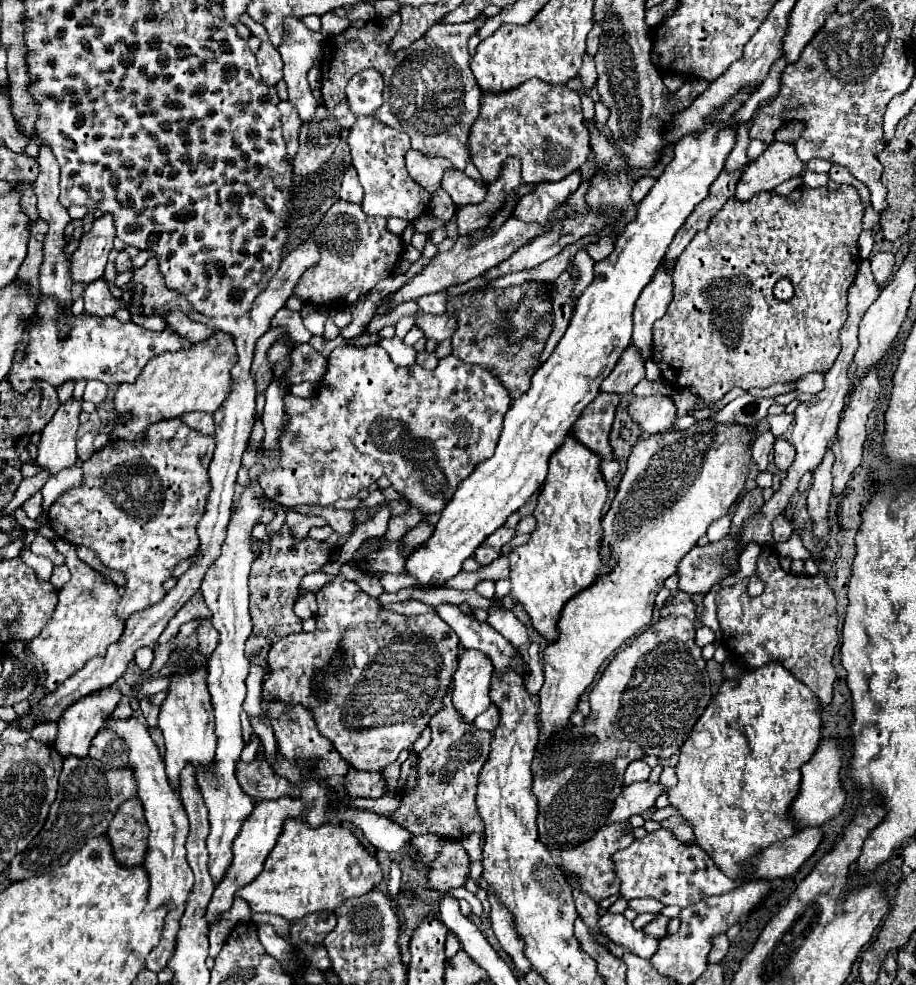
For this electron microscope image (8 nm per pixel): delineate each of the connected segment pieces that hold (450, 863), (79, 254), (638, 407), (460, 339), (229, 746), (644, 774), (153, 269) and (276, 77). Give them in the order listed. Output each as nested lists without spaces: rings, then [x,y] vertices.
[[[447,840],[437,852],[437,860],[429,866],[425,888],[449,892],[461,888],[469,876],[469,856],[459,840]]]
[[[105,214],[93,222],[93,228],[81,238],[77,250],[71,256],[71,278],[81,286],[89,286],[103,276],[107,256],[113,250],[115,226],[113,216]]]
[[[669,396],[633,398],[629,404],[629,416],[643,432],[667,432],[675,420],[675,404]]]
[[[525,282],[521,286],[511,286],[511,288],[505,288],[505,290],[495,290],[495,288],[469,290],[465,294],[457,294],[457,296],[447,298],[447,312],[453,314],[457,318],[457,322],[459,322],[459,328],[451,338],[453,354],[459,356],[461,360],[469,362],[469,364],[479,364],[479,366],[487,368],[493,376],[497,376],[501,380],[501,384],[509,390],[509,396],[513,400],[521,398],[529,390],[531,376],[533,376],[533,372],[537,368],[537,358],[541,354],[541,348],[545,346],[545,340],[551,334],[553,324],[551,322],[537,324],[537,330],[533,332],[533,336],[525,338],[521,344],[515,346],[503,334],[505,314],[511,308],[515,308],[521,298],[535,296],[537,286],[539,286],[537,282],[535,284]]]
[[[257,462],[251,470],[251,486],[245,488],[239,506],[233,508],[233,516],[227,528],[227,538],[223,544],[221,556],[211,564],[209,572],[205,574],[205,580],[201,584],[201,594],[205,598],[205,604],[213,612],[211,624],[219,630],[219,646],[215,648],[211,660],[207,662],[207,684],[211,692],[211,702],[215,708],[215,736],[217,736],[217,750],[215,750],[215,762],[213,767],[196,773],[199,790],[205,798],[205,804],[209,808],[209,822],[211,832],[207,836],[207,850],[209,850],[209,874],[215,884],[219,884],[225,878],[225,872],[233,860],[233,840],[237,838],[237,832],[241,830],[241,824],[245,822],[245,816],[253,812],[253,800],[245,796],[241,790],[237,776],[235,776],[235,764],[243,750],[243,738],[241,738],[241,704],[245,700],[245,678],[249,672],[249,660],[245,656],[245,640],[251,636],[253,624],[249,616],[249,590],[247,590],[247,578],[251,564],[255,560],[251,552],[251,530],[255,526],[257,516],[263,512],[263,508],[257,502],[257,494],[263,494],[257,478],[263,470],[263,464]]]
[[[635,760],[633,764],[627,766],[625,770],[625,784],[633,784],[633,782],[641,782],[641,780],[647,780],[651,774],[651,766],[645,764],[643,760]]]
[[[147,260],[147,264],[143,268],[135,270],[131,276],[131,282],[143,286],[141,302],[143,302],[143,306],[151,306],[153,310],[159,310],[161,306],[173,302],[179,296],[175,290],[165,288],[155,260]]]
[[[263,42],[257,52],[259,68],[263,68],[263,80],[267,86],[275,86],[283,78],[283,60],[279,50],[271,42]]]

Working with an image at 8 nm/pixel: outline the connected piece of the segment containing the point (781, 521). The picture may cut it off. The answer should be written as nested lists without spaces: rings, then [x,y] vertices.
[[[779,516],[773,522],[773,538],[775,538],[775,542],[785,542],[785,540],[789,540],[791,534],[793,534],[791,522],[785,516]]]

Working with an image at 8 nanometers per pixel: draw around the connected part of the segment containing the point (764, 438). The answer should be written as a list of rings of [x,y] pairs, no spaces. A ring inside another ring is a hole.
[[[763,432],[763,434],[757,436],[757,440],[753,444],[753,460],[755,460],[759,472],[767,470],[767,466],[769,466],[769,454],[773,450],[773,444],[775,444],[775,438],[773,438],[771,432]]]

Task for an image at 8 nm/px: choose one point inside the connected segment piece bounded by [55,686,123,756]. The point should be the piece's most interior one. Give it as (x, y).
(80, 722)

